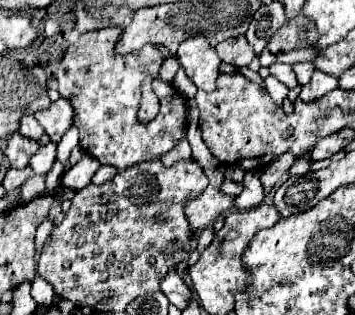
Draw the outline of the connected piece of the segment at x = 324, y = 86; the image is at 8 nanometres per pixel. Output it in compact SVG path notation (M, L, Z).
M314 72L310 82L306 86L302 86L300 98L310 104L310 102L320 100L324 94L328 94L334 88L338 88L338 78L336 76L330 76L326 72Z

